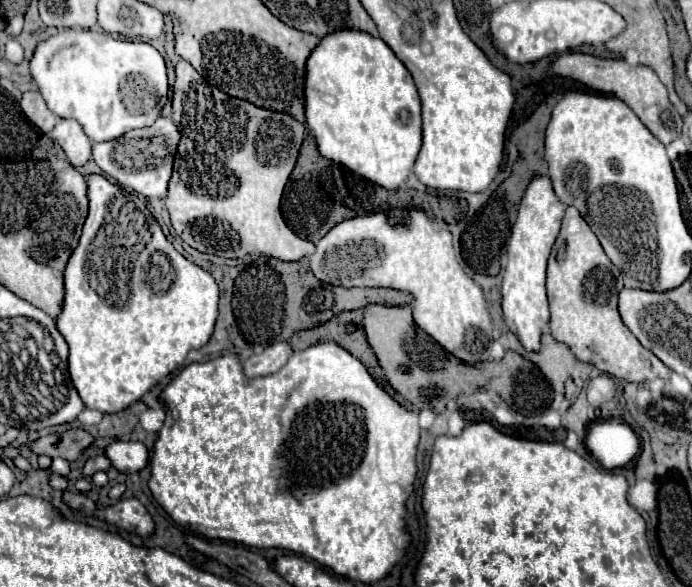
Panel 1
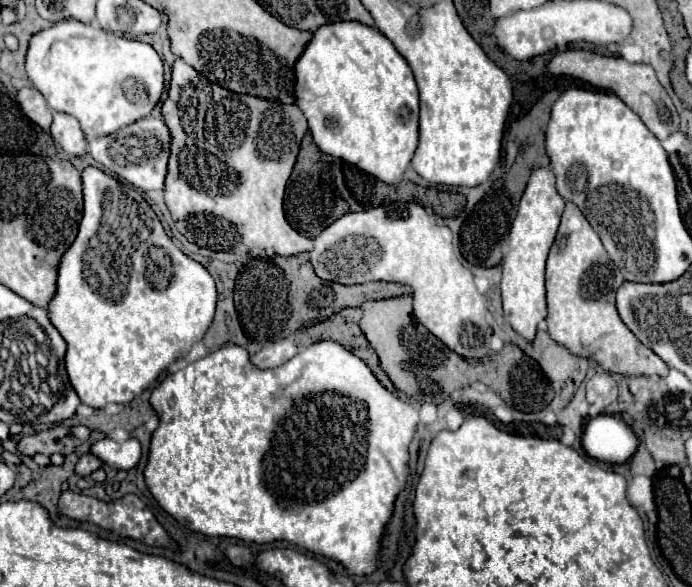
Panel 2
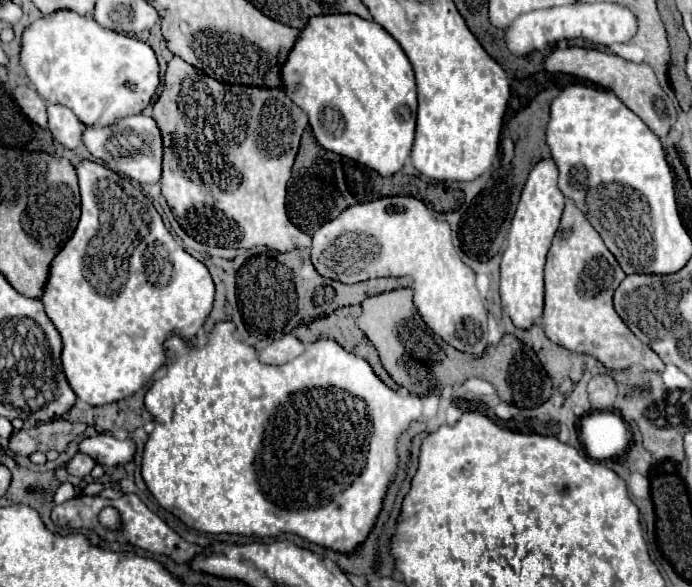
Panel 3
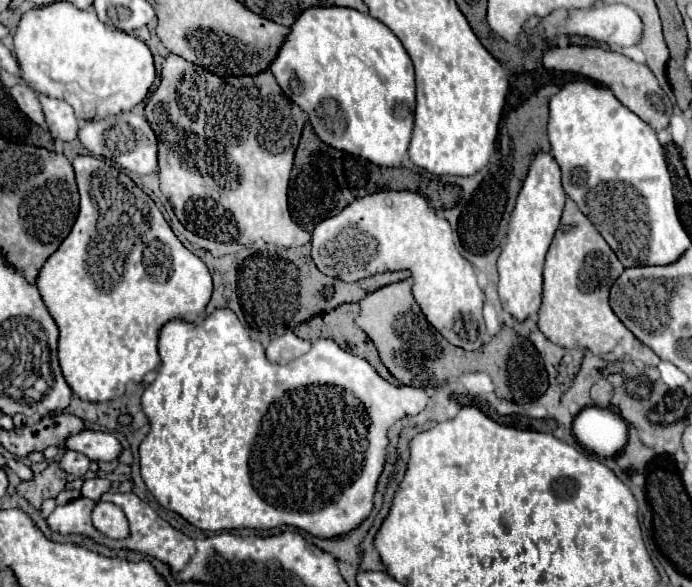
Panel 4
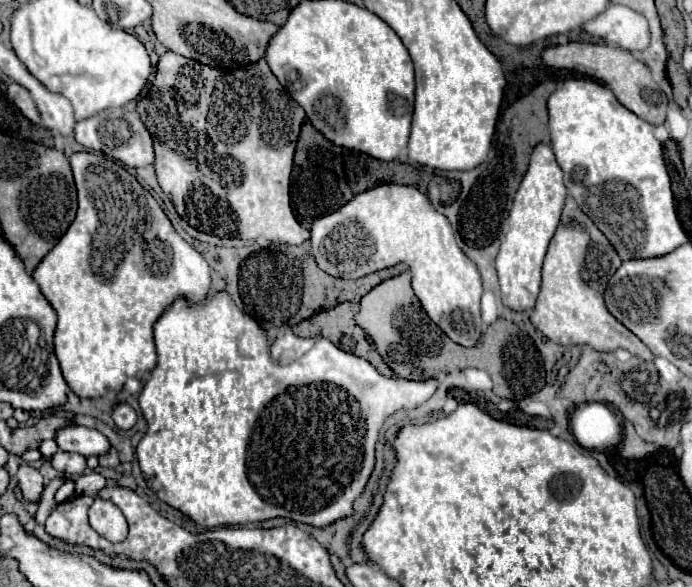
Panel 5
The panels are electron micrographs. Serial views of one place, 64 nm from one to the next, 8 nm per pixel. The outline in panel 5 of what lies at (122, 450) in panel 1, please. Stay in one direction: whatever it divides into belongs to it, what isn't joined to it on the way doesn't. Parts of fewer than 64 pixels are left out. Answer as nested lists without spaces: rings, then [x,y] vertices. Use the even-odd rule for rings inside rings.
[[[66,424],[58,428],[54,440],[62,450],[78,452],[82,456],[100,456],[110,448],[110,442],[102,432],[80,424]]]

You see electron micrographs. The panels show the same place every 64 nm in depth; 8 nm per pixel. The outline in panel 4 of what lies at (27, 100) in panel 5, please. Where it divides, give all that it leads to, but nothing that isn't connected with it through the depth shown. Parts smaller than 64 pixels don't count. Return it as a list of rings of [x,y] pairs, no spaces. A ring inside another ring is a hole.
[[[16,84],[10,88],[10,96],[14,98],[14,102],[18,104],[18,108],[38,126],[44,126],[44,114],[42,114],[42,106],[34,94],[34,90],[28,84]]]

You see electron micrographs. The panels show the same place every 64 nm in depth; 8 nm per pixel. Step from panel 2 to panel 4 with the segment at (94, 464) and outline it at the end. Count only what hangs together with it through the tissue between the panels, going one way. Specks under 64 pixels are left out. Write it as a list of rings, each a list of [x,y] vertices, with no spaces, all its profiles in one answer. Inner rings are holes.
[[[66,452],[62,458],[60,458],[60,468],[72,476],[78,476],[82,478],[86,472],[88,472],[88,458],[84,454],[78,454],[78,452]]]

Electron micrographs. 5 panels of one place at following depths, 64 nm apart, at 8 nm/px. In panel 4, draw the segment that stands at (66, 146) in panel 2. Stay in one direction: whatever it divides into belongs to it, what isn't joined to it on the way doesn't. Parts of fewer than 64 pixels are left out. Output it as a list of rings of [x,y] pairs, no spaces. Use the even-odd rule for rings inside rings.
[[[36,92],[44,116],[46,116],[46,124],[50,128],[50,132],[60,138],[60,140],[74,140],[78,134],[78,120],[74,116],[74,110],[68,102],[58,100],[58,98],[50,98],[42,92]]]

